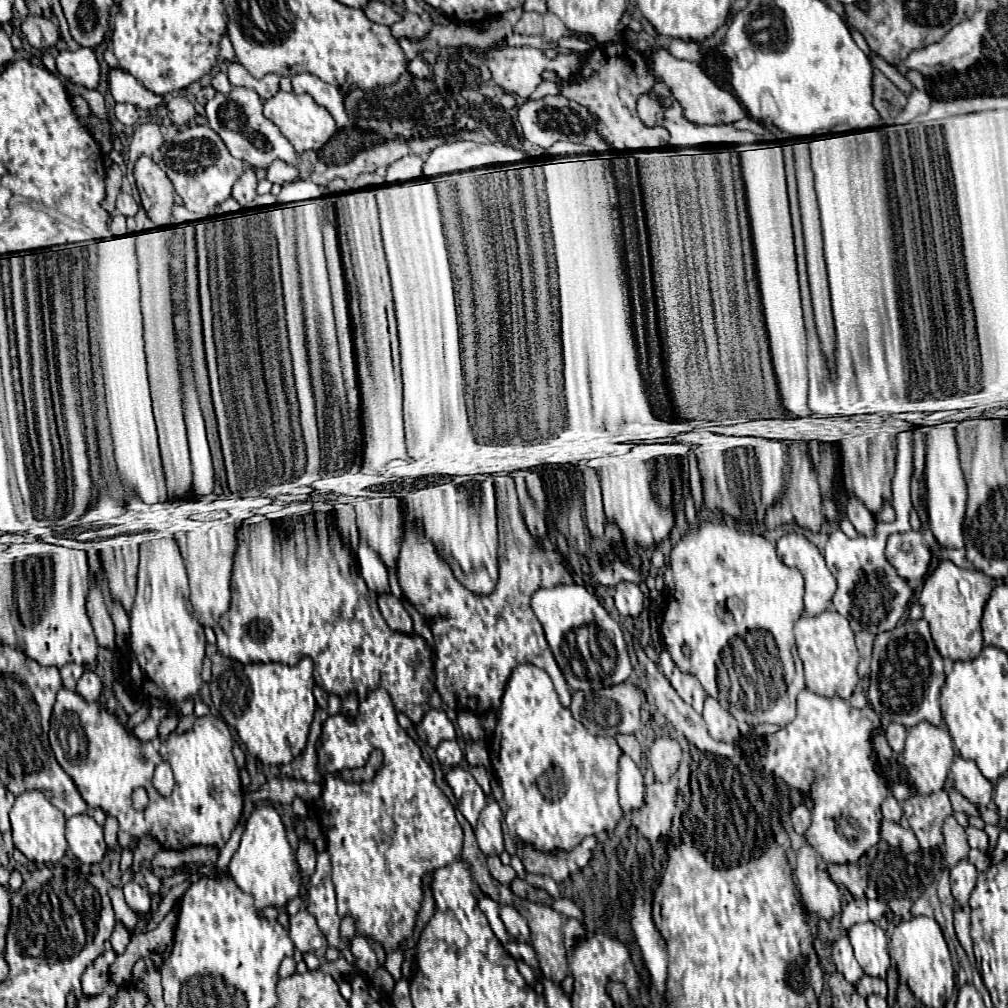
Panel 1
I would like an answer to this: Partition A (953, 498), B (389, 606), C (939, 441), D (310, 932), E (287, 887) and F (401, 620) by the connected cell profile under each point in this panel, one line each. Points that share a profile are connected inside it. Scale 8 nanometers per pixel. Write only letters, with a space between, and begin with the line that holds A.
A C
B F
D
E

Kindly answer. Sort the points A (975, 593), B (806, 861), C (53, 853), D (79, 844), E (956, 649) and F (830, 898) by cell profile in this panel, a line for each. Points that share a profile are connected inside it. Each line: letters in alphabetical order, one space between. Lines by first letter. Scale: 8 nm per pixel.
A E
B F
C
D

